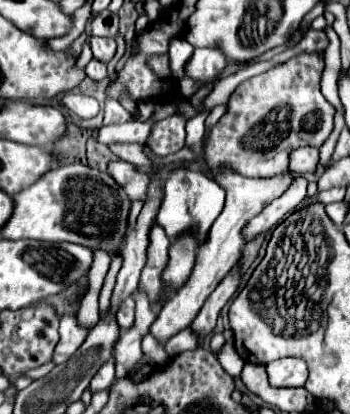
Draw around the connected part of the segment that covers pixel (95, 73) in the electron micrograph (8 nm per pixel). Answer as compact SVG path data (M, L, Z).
M93 58L93 60L87 64L87 76L89 76L91 80L95 80L95 82L107 78L107 64L97 62L97 60Z

